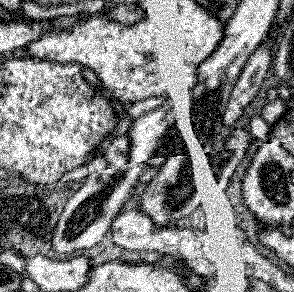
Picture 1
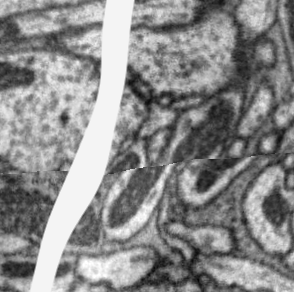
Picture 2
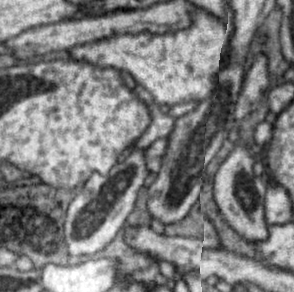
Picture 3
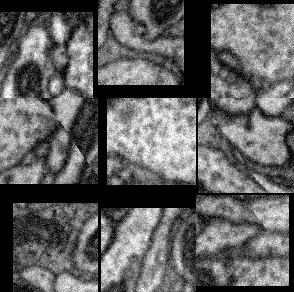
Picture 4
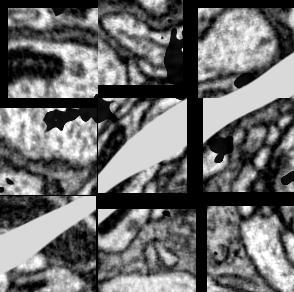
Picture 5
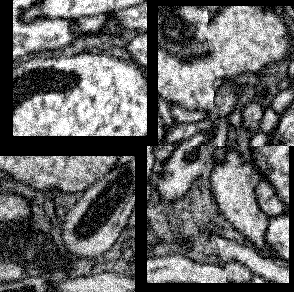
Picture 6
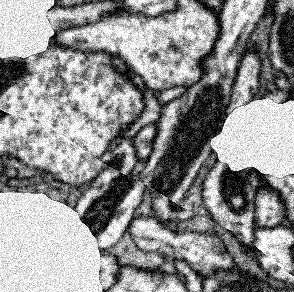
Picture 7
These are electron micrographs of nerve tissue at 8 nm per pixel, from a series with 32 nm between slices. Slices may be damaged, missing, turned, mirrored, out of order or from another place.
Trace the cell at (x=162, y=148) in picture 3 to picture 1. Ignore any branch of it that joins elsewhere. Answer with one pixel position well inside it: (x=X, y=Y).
(x=116, y=155)

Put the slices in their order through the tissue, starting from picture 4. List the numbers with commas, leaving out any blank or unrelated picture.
4, 1, 7, 3, 2, 6, 5

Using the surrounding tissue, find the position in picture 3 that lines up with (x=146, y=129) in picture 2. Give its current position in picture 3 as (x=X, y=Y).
(x=149, y=136)

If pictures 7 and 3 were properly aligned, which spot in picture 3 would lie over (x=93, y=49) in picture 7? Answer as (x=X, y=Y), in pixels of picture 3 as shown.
(x=101, y=65)

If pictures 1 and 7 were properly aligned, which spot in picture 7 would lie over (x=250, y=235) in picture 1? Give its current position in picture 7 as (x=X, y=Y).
(x=229, y=246)

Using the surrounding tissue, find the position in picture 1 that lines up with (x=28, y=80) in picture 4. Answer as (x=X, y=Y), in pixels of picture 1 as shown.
(x=271, y=173)

